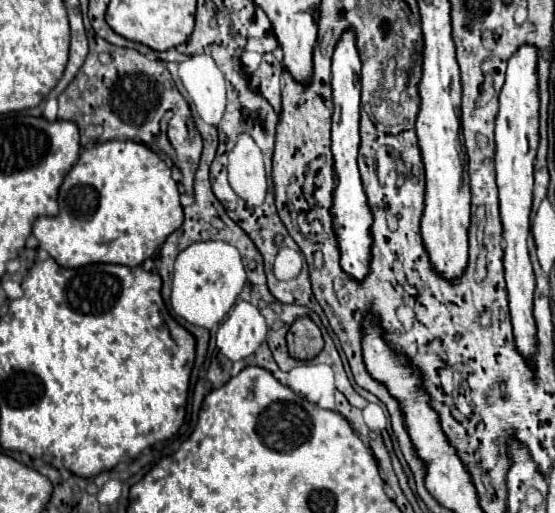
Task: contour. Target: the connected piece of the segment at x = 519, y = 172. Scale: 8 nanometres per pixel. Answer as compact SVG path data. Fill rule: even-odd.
M521 45L507 61L505 85L499 93L499 113L495 121L495 171L501 203L503 239L505 239L505 281L509 291L509 309L515 331L517 349L533 365L535 355L535 319L533 319L533 289L535 277L527 251L529 215L533 199L533 161L539 143L539 81L537 81L537 47Z

